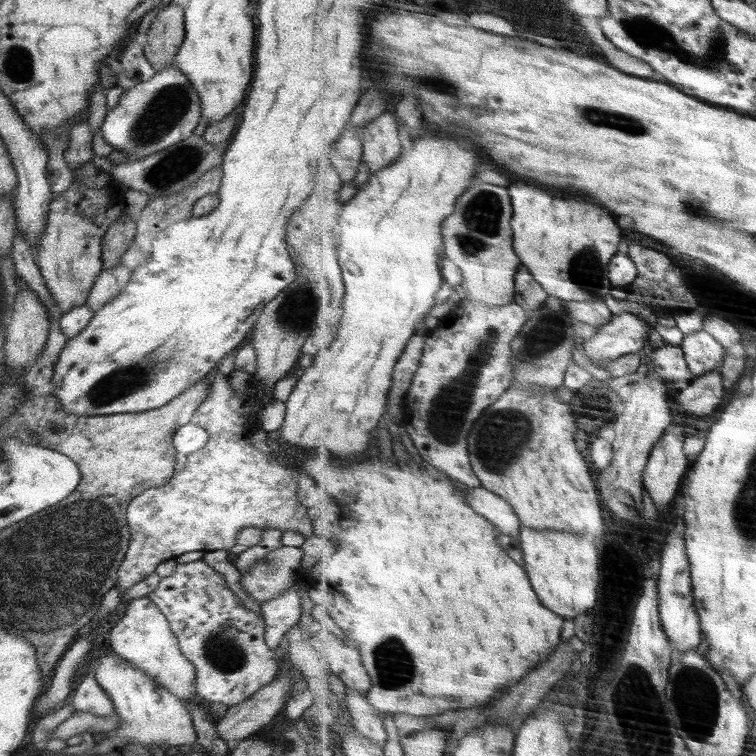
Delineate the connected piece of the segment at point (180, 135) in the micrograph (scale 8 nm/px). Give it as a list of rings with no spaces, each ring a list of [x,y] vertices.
[[[173,65],[156,71],[149,81],[139,82],[120,96],[114,109],[108,111],[100,132],[104,140],[116,150],[128,155],[130,161],[143,160],[181,140],[194,132],[201,118],[198,93],[189,83],[188,77]]]

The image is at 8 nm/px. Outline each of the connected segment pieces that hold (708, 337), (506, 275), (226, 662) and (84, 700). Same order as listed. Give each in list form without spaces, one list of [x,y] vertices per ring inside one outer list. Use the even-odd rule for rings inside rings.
[[[702,329],[689,334],[681,344],[690,364],[690,371],[696,377],[704,377],[708,373],[722,369],[726,348],[711,332]]]
[[[474,183],[460,197],[456,214],[443,224],[445,253],[463,273],[461,286],[467,290],[467,300],[486,302],[488,306],[508,306],[517,295],[517,275],[524,266],[515,251],[515,230],[513,218],[516,206],[508,188],[498,184]]]
[[[203,559],[177,563],[175,573],[162,577],[147,597],[167,618],[182,654],[194,665],[198,697],[232,706],[256,694],[277,676],[282,655],[265,643],[265,620],[246,608],[227,587],[225,577]]]
[[[92,675],[84,676],[75,683],[70,698],[75,711],[88,712],[95,717],[112,717],[115,714],[113,702]]]

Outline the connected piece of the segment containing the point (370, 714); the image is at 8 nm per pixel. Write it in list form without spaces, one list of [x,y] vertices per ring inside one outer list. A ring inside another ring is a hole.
[[[342,686],[339,688],[354,718],[352,722],[354,727],[372,742],[384,746],[388,742],[388,732],[390,732],[386,728],[391,728],[386,718],[368,702],[367,696],[360,694],[359,690],[342,689]]]

